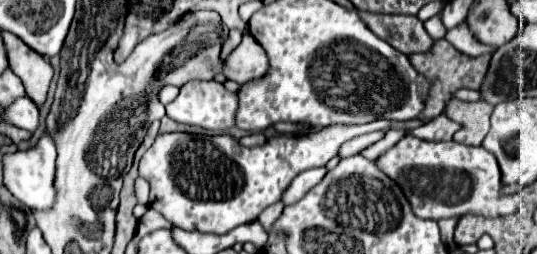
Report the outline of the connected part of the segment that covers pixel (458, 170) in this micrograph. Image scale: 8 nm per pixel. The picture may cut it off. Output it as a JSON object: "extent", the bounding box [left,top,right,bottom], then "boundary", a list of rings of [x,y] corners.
{"extent":[376,136,518,220],"boundary":[[[404,136],[398,144],[394,144],[388,152],[378,156],[376,166],[386,172],[388,178],[392,178],[408,198],[412,212],[418,218],[424,220],[440,220],[440,218],[460,218],[464,214],[474,214],[474,216],[508,216],[518,210],[518,202],[506,202],[502,196],[502,178],[500,178],[500,168],[498,162],[490,152],[486,152],[482,146],[466,146],[458,144],[454,140],[450,142],[428,142],[420,140],[416,136]]]}

